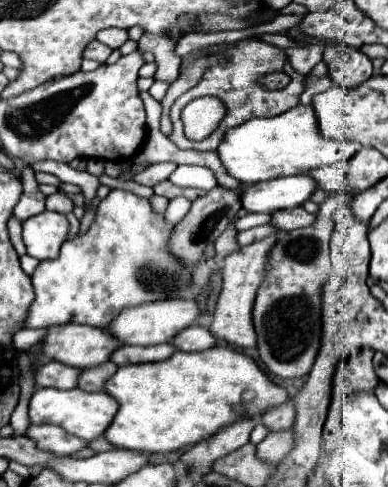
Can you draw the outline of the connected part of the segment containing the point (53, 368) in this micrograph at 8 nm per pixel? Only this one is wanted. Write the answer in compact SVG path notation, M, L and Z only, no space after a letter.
M51 361L41 365L35 371L35 385L37 387L55 387L55 389L71 389L77 385L79 369Z

